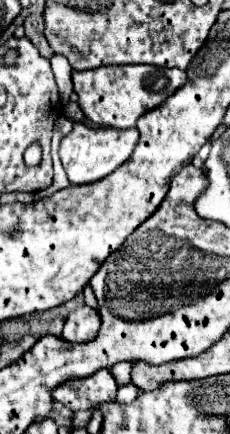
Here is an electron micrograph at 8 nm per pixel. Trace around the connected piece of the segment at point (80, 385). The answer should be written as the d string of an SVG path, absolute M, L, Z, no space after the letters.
M104 368L96 372L94 376L88 376L88 380L68 380L68 384L62 384L52 392L52 398L56 402L62 402L68 410L88 410L94 404L104 404L108 400L116 398L116 380L112 374Z

